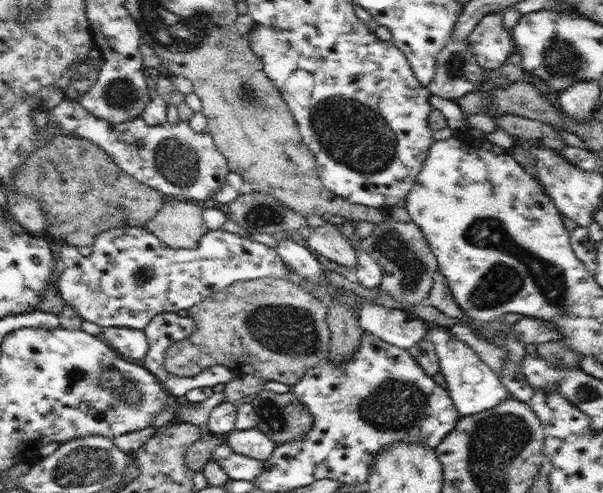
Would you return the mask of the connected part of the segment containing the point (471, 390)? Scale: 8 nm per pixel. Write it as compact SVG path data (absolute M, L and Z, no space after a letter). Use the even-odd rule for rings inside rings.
M425 321L425 334L428 334L428 340L434 342L441 374L447 383L446 390L462 417L494 408L511 397L510 391L506 389L498 374L478 358L478 352L474 352L473 348L458 339L449 326Z

